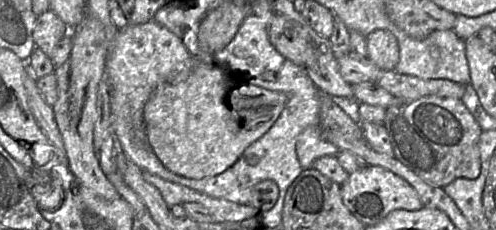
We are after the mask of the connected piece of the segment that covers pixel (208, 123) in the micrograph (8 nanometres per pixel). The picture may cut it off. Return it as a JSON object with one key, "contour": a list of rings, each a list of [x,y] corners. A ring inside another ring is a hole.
{"contour":[[[198,64],[189,77],[177,84],[157,87],[144,108],[148,145],[171,172],[192,179],[221,174],[230,168],[253,142],[274,124],[287,103],[287,95],[248,84],[221,67]]]}

